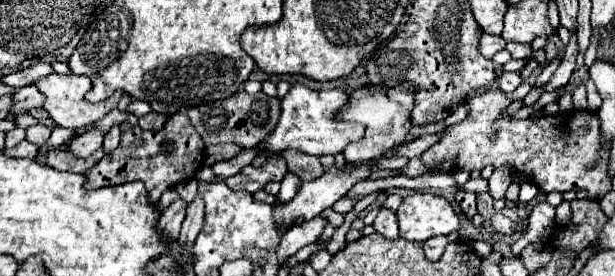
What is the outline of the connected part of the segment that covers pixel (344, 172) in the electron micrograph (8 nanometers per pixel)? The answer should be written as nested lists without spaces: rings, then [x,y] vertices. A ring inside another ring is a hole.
[[[343,154],[337,156],[337,166],[333,166],[331,170],[327,170],[319,180],[313,182],[303,182],[301,192],[293,198],[293,202],[285,204],[285,206],[273,206],[273,214],[275,214],[275,222],[279,224],[279,230],[283,232],[285,228],[291,226],[293,218],[313,218],[315,214],[319,214],[325,208],[331,208],[343,196],[347,196],[347,192],[361,180],[367,180],[371,176],[371,166],[369,162],[347,162],[347,158]]]

